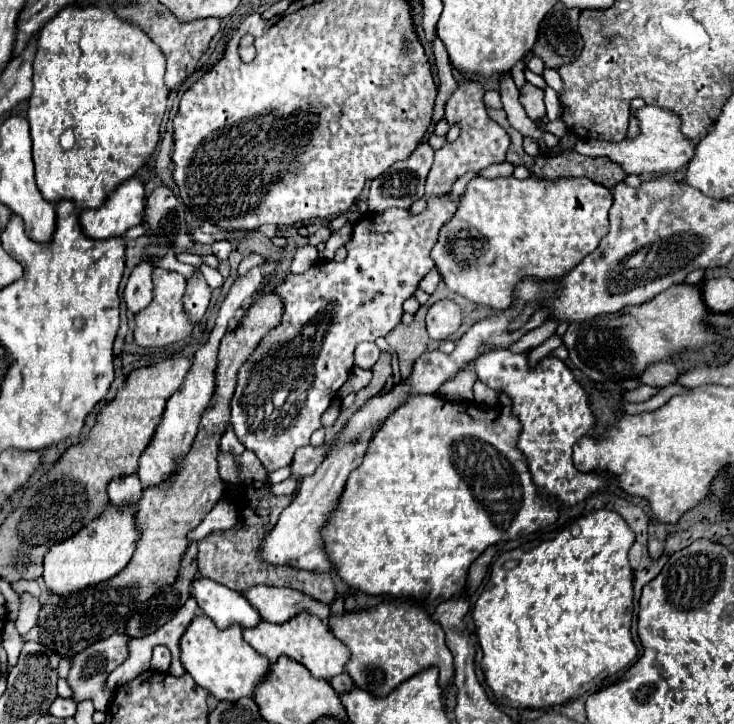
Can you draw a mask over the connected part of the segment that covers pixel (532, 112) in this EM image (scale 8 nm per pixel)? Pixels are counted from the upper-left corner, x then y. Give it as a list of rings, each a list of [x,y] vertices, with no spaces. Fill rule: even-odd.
[[[526,84],[520,90],[520,102],[526,110],[526,114],[532,120],[542,120],[546,118],[546,108],[544,108],[544,92],[532,84]]]

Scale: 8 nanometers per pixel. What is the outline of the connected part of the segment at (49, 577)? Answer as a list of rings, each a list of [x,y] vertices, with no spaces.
[[[110,504],[106,512],[98,520],[92,520],[82,532],[70,536],[70,540],[64,540],[62,544],[54,544],[54,548],[50,548],[46,554],[42,574],[48,592],[56,596],[76,594],[116,576],[130,562],[130,556],[136,548],[138,530],[134,524],[134,512],[136,506],[118,510]]]

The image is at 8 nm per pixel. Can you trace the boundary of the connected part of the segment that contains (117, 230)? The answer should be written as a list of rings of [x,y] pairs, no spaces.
[[[138,178],[128,180],[106,200],[104,208],[98,212],[82,212],[80,226],[84,236],[92,240],[108,240],[112,236],[122,236],[128,228],[142,224],[144,220],[144,188]]]

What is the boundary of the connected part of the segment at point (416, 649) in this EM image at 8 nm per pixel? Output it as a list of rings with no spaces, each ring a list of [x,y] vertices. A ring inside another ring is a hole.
[[[378,604],[370,610],[330,618],[330,630],[350,652],[346,672],[358,688],[374,696],[390,694],[398,684],[432,666],[440,670],[440,686],[444,692],[454,676],[452,654],[444,642],[444,630],[424,608],[408,604]]]

